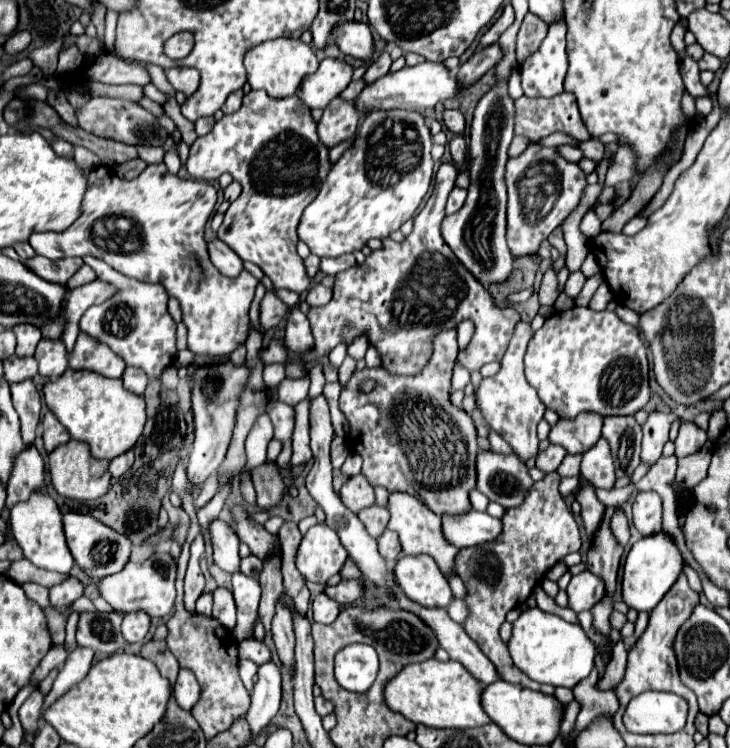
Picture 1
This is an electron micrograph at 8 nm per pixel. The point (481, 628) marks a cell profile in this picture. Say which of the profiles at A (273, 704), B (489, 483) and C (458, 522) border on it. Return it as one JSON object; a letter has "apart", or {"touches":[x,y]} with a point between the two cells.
{"A":"apart","B":{"touches":[524,501]},"C":{"touches":[487,542]}}

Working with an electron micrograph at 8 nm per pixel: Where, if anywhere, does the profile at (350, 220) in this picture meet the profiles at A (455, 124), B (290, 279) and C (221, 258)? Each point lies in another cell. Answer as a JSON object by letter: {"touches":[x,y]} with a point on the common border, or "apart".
{"A":"apart","B":{"touches":[312,201]},"C":"apart"}

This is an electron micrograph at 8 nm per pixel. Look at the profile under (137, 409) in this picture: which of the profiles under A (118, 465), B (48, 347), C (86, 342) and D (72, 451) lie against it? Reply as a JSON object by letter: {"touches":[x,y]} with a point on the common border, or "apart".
{"A":{"touches":[121,453]},"B":{"touches":[59,376]},"C":{"touches":[94,372]},"D":{"touches":[89,450]}}

